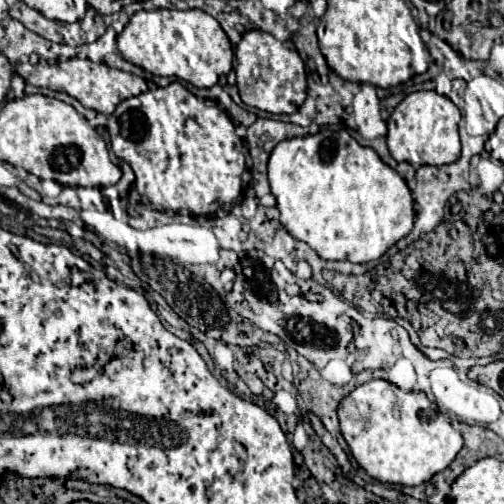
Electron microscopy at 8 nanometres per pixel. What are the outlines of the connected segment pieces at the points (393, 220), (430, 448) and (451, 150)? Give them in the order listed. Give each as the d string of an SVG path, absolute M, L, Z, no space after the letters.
M322 128L318 134L308 134L308 136L302 136L302 138L290 138L290 140L282 140L272 152L270 152L270 158L268 158L268 182L270 182L270 190L276 198L276 208L280 210L280 222L282 222L282 228L296 240L302 240L306 242L322 260L336 260L336 262L342 262L342 260L348 260L348 262L354 262L354 264L364 264L364 262L372 262L372 260L378 260L388 248L392 248L398 240L406 238L414 226L414 200L412 200L412 192L410 188L406 186L406 180L394 170L390 168L388 164L384 164L380 160L380 156L372 150L372 148L366 148L366 146L360 146L346 130L340 130L340 132L334 132L330 128Z
M370 380L352 390L338 408L340 432L368 476L402 486L418 486L442 472L460 452L462 436L444 420L424 392L402 392L386 380Z
M428 90L408 94L388 118L386 138L392 158L396 162L408 162L414 168L424 164L444 166L456 162L461 153L458 120L460 120L460 110L452 104L450 98Z

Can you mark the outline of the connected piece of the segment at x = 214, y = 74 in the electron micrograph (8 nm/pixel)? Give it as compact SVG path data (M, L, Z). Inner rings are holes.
M140 10L118 36L118 50L124 60L156 76L176 76L196 88L212 88L222 74L232 70L234 50L228 36L202 10Z

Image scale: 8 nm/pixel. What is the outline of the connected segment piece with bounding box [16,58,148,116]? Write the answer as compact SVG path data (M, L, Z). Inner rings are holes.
M72 58L68 62L54 64L54 66L18 62L16 64L16 74L22 76L26 84L50 88L50 90L56 90L56 92L66 92L66 94L74 96L84 108L102 112L106 116L110 116L122 100L132 98L132 96L137 96L148 90L147 82L137 75L122 72L118 68L110 68L106 64L94 64L90 60L80 60L80 58Z

